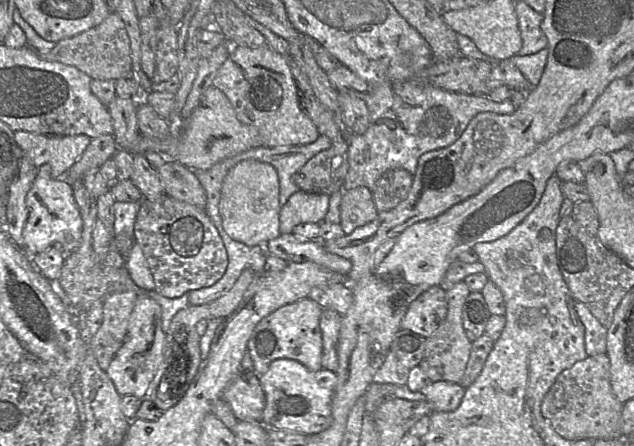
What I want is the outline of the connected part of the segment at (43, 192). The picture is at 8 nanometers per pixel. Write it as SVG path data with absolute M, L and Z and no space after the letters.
M47 164L37 168L36 178L26 196L26 207L28 216L22 240L29 258L49 247L59 248L64 253L71 253L79 247L83 221L74 199L73 189L65 180L52 178Z

